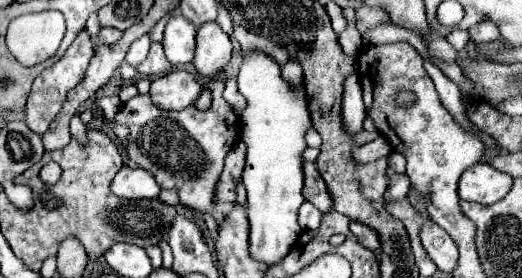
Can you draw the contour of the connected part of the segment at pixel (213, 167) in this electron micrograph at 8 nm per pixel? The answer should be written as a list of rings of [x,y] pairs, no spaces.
[[[211,78],[205,88],[213,92],[213,106],[207,112],[199,112],[195,108],[179,112],[161,110],[151,102],[149,94],[137,94],[123,104],[113,122],[129,128],[129,140],[123,146],[129,162],[147,170],[161,190],[177,190],[179,202],[187,208],[207,212],[211,216],[223,216],[215,210],[215,188],[223,172],[225,156],[235,140],[239,140],[239,134],[235,132],[239,130],[235,128],[239,116],[223,98],[223,78]]]

